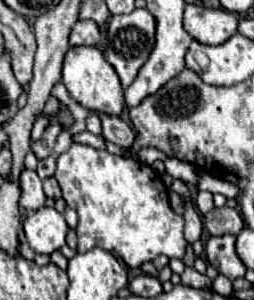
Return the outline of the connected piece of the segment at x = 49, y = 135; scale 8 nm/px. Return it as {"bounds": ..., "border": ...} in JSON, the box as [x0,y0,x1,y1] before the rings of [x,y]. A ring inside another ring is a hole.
{"bounds":[32,124,62,160],"border":[[[50,124],[50,126],[44,130],[42,138],[32,144],[32,152],[36,154],[38,160],[48,158],[48,156],[54,152],[54,142],[56,142],[56,138],[58,138],[58,134],[62,132],[62,129],[62,124]]]}

